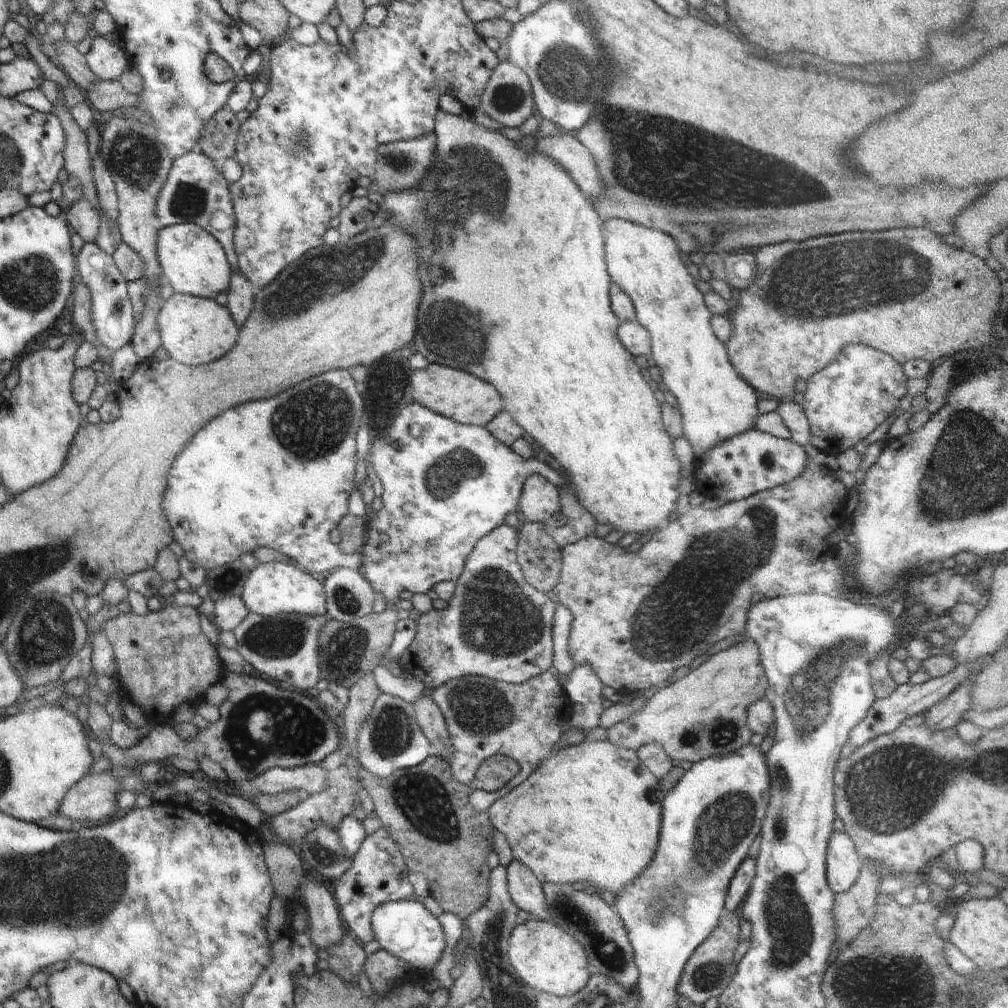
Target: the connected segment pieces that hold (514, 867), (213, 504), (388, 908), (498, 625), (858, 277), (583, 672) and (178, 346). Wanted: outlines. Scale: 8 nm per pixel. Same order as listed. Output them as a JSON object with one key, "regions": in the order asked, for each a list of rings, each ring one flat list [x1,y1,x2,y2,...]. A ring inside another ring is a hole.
{"regions":[[[514,858,505,867,509,893,519,910,530,912,532,918,551,920,541,882,532,870]],[[332,370,326,372,322,376,314,376,308,378,292,388,288,388,286,392,270,398,270,400,258,400,258,402,248,402,242,404,238,408,226,410,224,414,220,414,218,418,214,418,208,426,204,426,192,440,190,446,184,446,182,454,178,454,178,460,174,462,174,466,168,472,168,486,164,489,164,500,162,500,162,508,173,532,173,538,182,546,183,556,191,563,194,563,206,571,213,571,222,565,237,561,244,552,254,552,257,548,267,546,274,548,278,552,282,552,285,556,290,556,292,560,296,560,311,572,328,572,339,569,340,567,358,568,360,564,359,552,354,555,346,555,337,545,330,541,330,530,337,528,338,523,348,513,348,498,353,488,355,488,355,480,357,476,357,457,356,457,356,432,359,431,362,422,362,398,356,392,356,384,352,380,352,376,346,370]],[[417,897,390,901,377,906,372,913,371,925,375,939,384,950,424,972,432,971,446,946,444,932,438,918]],[[500,525,483,536,466,557,465,567,452,598,445,609,422,613,415,622,417,630,412,642,398,658,402,670,422,681,429,693,449,680,468,675,480,675,505,683,522,684,552,668,553,631,556,604,530,586,517,561,518,532]],[[906,228,906,230,888,230,888,232,846,232,846,234,834,234,834,236,822,236,822,238,810,238,804,242,782,242,772,246,762,246,756,254,758,275,747,289,741,290,741,299,738,304,732,302,733,333,730,340,725,342,726,354,730,356,730,362,734,370,738,372,760,397,774,398,778,401,790,401,795,393,797,378,807,380,815,372,826,368,834,359,844,352,848,343,862,343,876,350,885,352,894,357,896,362,903,365,908,360,920,358,931,362,933,367,941,359,951,357,960,350,972,350,972,348,984,348,990,346,996,348,996,340,992,334,994,316,998,312,998,302,1002,296,1000,280,997,271,992,270,986,263,972,253,955,249,947,245,938,235,922,228]],[[578,664,573,668,572,672,564,678,562,687,573,704,577,707,583,707,583,712,577,710,573,712,568,721,568,728,586,729,588,731,599,726,601,714,604,712,604,708,602,708,602,700,604,698,602,695,603,686,590,664]],[[173,292,170,298,163,300,157,314,157,323,161,336,161,346,166,348,170,358,183,365,207,365,222,358,238,340,238,326,234,322,227,306,207,299]]]}

